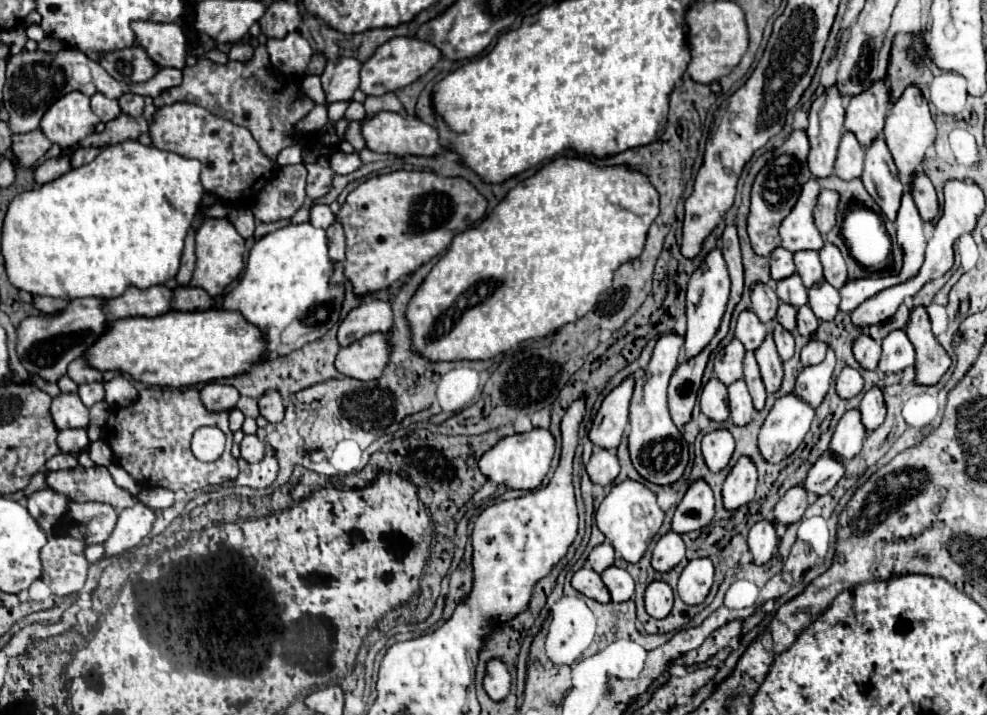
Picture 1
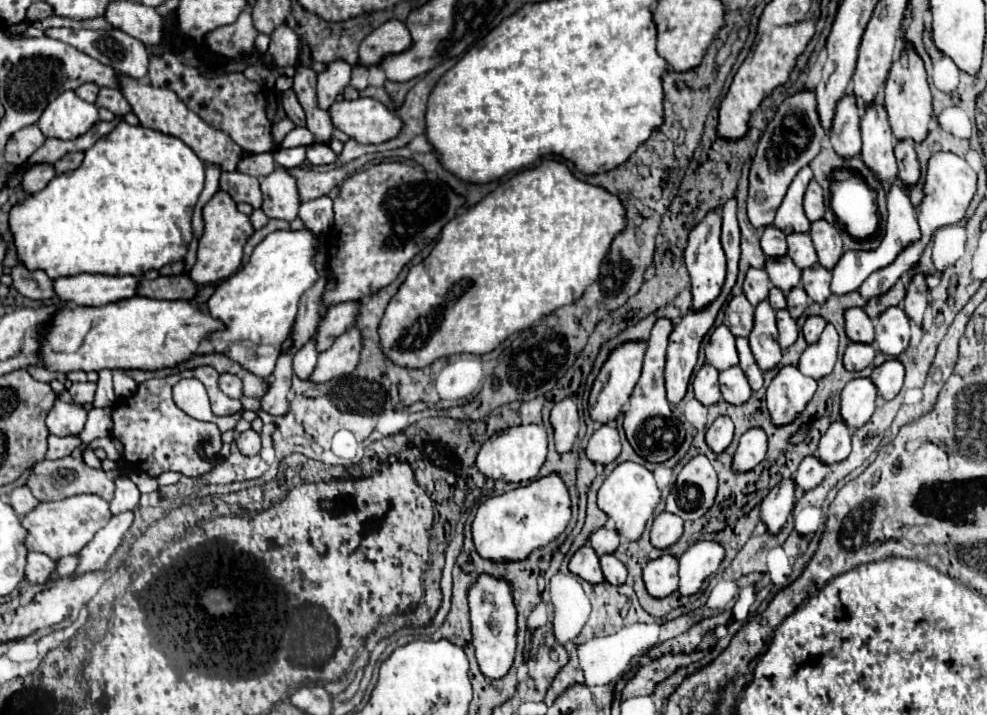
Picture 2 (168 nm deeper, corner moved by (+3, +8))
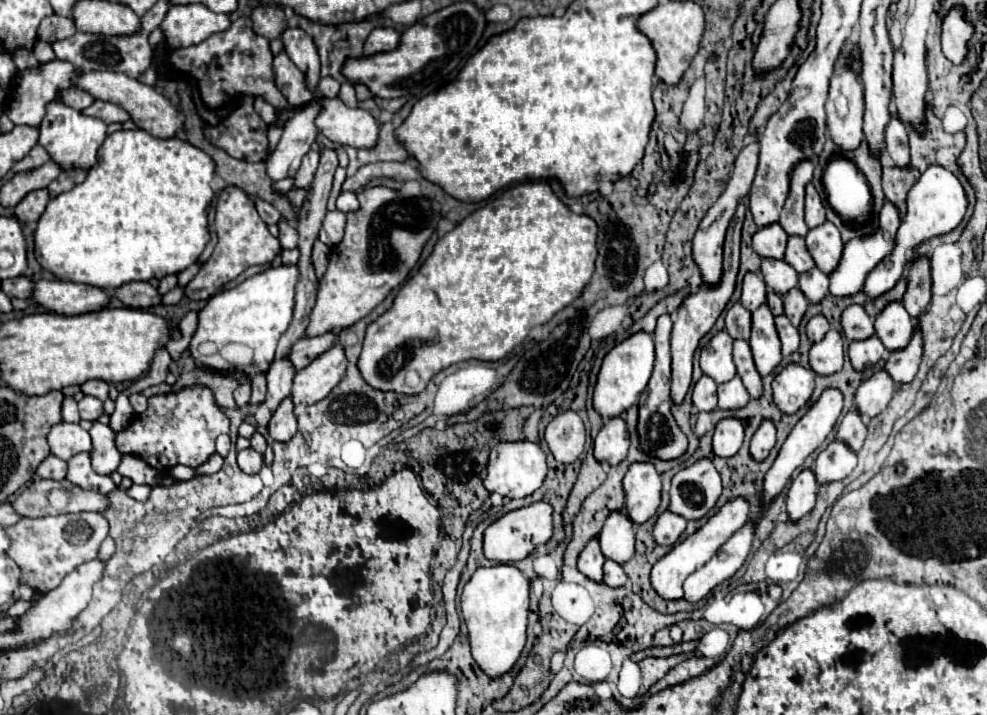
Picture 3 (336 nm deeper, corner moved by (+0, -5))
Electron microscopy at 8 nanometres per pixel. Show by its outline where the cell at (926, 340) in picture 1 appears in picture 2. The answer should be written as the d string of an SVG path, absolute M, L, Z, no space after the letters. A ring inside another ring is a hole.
M922 274L914 276L908 290L906 290L906 298L904 298L904 312L908 314L910 322L914 322L916 326L922 324L926 306L928 306L928 288L926 288L926 278Z

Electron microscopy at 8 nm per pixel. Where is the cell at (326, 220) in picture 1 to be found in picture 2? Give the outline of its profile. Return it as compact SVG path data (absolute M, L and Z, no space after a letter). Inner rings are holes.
M320 196L308 202L300 204L298 214L308 230L312 230L316 236L326 236L334 224L334 212L332 212L332 200L328 196Z

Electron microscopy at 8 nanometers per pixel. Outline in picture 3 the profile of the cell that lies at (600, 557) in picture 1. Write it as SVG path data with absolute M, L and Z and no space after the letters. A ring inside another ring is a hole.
M613 511L599 533L599 543L607 559L623 565L635 555L635 523L627 513Z

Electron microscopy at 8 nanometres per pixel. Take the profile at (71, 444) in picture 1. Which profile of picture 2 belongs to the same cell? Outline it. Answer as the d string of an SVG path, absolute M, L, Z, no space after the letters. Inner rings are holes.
M50 436L48 438L48 454L46 458L50 460L58 460L58 458L64 458L64 456L70 456L72 450L76 450L76 446L80 446L80 436Z

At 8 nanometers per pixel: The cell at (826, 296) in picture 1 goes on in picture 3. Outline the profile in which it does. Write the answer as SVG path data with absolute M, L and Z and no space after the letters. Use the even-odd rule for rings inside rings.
M813 267L811 271L799 275L799 289L811 303L819 303L829 293L829 277L817 267Z

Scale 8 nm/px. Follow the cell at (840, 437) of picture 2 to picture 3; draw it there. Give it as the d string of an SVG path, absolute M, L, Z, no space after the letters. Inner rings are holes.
M851 409L843 417L843 421L841 421L839 429L837 429L837 439L847 443L857 453L861 449L865 437L867 437L867 423L865 423L863 415L857 409Z

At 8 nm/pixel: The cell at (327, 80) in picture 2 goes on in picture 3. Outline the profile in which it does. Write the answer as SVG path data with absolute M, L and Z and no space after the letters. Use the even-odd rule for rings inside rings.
M311 103L307 109L291 115L291 119L285 123L279 145L265 159L267 175L271 181L295 177L303 155L309 151L311 143L317 137L315 117L319 109L321 107L317 103Z

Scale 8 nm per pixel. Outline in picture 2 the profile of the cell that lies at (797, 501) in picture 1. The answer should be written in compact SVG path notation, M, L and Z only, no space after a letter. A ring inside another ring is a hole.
M814 456L804 458L802 464L798 466L798 472L796 472L796 478L794 478L796 488L800 488L804 492L814 490L822 482L826 472L828 472L828 466L822 464L820 460L816 460Z

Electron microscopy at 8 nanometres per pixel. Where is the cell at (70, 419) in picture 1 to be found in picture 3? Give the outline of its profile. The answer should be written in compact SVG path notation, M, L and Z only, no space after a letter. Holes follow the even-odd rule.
M57 423L49 433L51 453L63 461L69 461L73 455L91 449L91 437L85 429L75 423Z

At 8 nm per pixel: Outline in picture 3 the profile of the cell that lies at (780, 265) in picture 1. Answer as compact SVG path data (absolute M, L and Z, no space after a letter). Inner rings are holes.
M771 223L771 227L761 227L753 235L753 249L761 257L783 259L787 247L787 233L779 223Z

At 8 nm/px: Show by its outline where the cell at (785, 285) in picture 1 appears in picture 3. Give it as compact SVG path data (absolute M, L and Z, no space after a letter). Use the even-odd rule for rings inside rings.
M763 259L761 273L767 287L779 295L785 295L789 289L797 287L797 271L781 259Z

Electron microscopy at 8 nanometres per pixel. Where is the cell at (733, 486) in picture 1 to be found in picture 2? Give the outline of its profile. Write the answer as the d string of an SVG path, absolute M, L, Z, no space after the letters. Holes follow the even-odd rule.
M750 428L738 444L738 450L732 460L732 472L742 474L756 468L766 454L766 434L760 428Z

